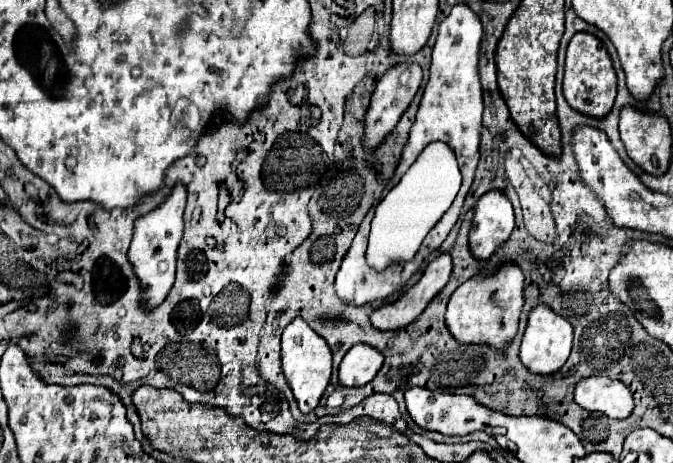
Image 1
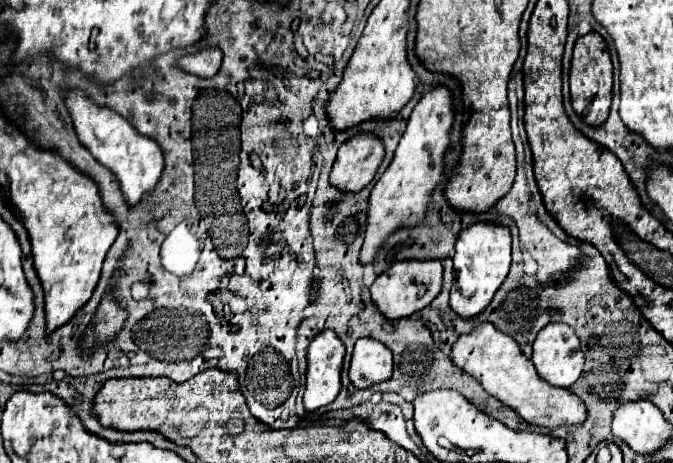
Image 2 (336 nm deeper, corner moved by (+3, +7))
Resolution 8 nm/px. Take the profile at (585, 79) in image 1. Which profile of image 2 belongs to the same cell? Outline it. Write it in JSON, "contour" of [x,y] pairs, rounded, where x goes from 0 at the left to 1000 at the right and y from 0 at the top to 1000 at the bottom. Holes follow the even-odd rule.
{"contour":[[[878,67],[857,84],[854,106],[851,106],[851,127],[848,127],[845,184],[848,184],[848,222],[851,222],[854,244],[878,274],[890,274],[893,266],[899,266],[905,248],[905,231],[908,231],[911,145],[908,145],[902,97],[890,71]]]}

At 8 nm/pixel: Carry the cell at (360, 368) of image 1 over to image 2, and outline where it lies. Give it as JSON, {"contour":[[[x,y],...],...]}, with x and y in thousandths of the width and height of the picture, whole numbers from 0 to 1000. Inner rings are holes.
{"contour":[[[542,728],[527,741],[519,819],[530,840],[542,840],[563,823],[578,819],[581,797],[584,797],[581,758],[569,741]]]}

